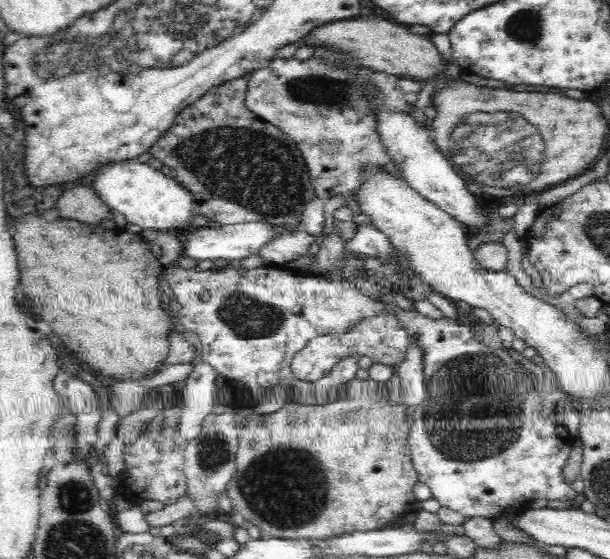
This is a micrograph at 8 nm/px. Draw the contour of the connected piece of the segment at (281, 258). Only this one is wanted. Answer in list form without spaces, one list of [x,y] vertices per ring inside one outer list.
[[[301,230],[295,234],[279,236],[272,243],[264,245],[258,254],[262,255],[269,265],[277,265],[282,268],[288,262],[310,254],[310,247],[319,240],[318,237]]]

